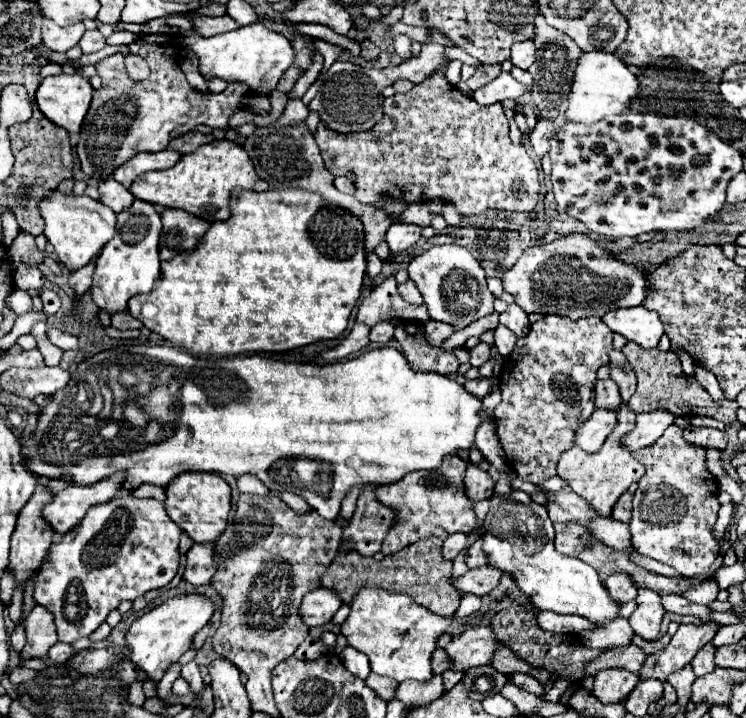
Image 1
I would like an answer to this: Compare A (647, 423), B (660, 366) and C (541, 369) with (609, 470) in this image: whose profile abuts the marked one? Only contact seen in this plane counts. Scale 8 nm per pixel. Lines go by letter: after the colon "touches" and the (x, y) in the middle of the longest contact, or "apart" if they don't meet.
A: touches (624, 435)
B: touches (631, 409)
C: touches (561, 456)

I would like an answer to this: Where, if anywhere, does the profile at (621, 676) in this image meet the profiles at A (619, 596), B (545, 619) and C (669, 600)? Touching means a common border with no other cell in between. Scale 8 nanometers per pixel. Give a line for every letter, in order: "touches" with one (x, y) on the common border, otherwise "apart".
A: apart
B: apart
C: apart

